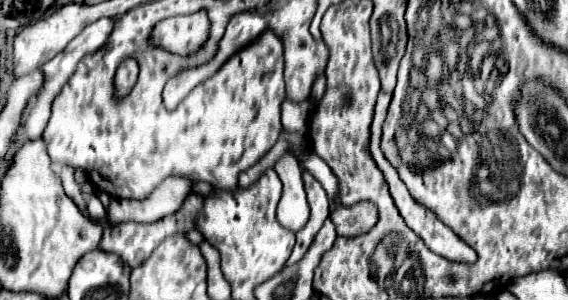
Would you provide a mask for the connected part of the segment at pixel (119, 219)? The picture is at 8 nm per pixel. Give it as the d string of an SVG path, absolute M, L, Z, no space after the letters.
M176 177L162 181L148 199L138 201L111 197L108 224L113 226L127 221L154 223L166 215L172 215L188 197L190 187L192 181Z

